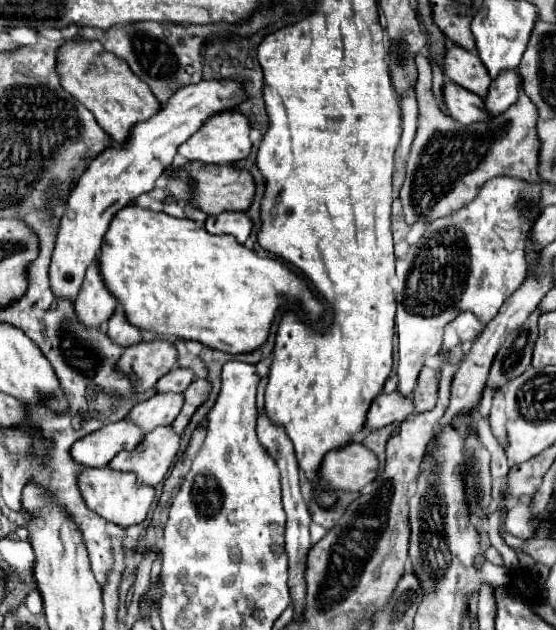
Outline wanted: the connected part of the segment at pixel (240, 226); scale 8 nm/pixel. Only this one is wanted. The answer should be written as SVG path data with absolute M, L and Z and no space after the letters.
M226 211L220 215L212 215L206 219L206 231L212 235L220 235L220 233L228 233L234 235L238 243L244 243L252 231L252 221L240 211Z

